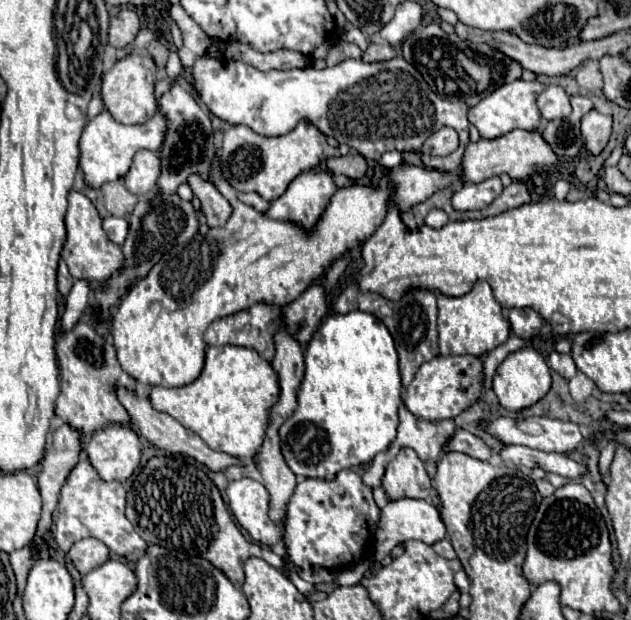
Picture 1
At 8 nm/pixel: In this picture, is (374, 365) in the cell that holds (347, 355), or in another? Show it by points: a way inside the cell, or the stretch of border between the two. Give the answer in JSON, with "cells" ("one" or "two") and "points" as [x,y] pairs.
{"cells":"one","points":[[360,358]]}

